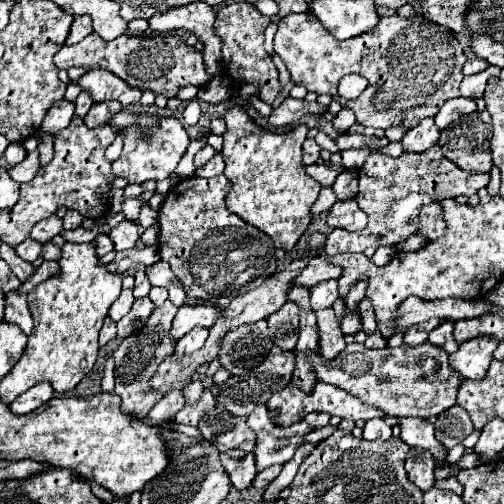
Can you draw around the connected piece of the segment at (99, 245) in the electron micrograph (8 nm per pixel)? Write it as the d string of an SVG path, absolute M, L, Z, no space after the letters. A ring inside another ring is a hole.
M100 233L100 235L94 237L92 243L96 245L96 255L98 255L98 257L104 257L106 253L112 251L112 241L110 241L108 235L102 235L102 233Z

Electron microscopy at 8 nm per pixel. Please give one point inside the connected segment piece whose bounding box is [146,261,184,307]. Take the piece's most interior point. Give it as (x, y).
(161, 275)

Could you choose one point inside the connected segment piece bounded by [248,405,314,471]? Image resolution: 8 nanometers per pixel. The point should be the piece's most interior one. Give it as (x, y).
(274, 445)

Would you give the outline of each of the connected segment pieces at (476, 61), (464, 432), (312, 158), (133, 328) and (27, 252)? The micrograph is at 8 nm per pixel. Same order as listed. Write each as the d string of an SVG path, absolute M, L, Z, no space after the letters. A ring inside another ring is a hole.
M470 57L466 63L464 63L464 75L476 75L480 71L488 69L488 63L480 57Z
M458 405L450 407L436 419L436 439L446 449L452 449L454 445L462 443L472 431L474 431L474 425L472 425L468 413Z
M306 139L304 141L304 147L302 147L302 161L304 161L304 165L312 165L312 163L318 163L318 159L320 159L320 147L316 145L316 141L314 139Z
M148 297L136 299L130 313L118 321L118 337L126 339L132 333L140 331L144 327L144 323L148 321L148 317L152 315L152 311L154 311L154 303Z
M26 239L24 243L20 243L16 247L16 253L24 259L24 261L30 261L34 263L38 257L40 257L40 249L42 249L42 243L34 241L34 239Z

